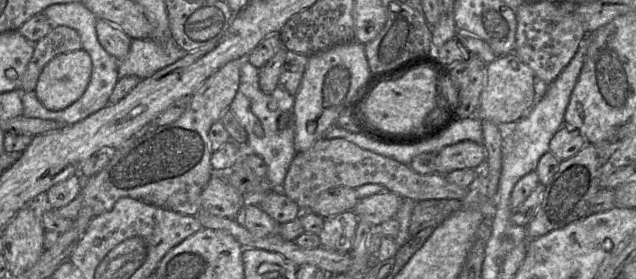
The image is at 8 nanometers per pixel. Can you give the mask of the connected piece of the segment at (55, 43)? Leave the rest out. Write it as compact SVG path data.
M57 26L34 44L33 55L27 64L21 80L21 92L35 90L38 78L44 67L56 56L82 49L79 34L68 26Z

